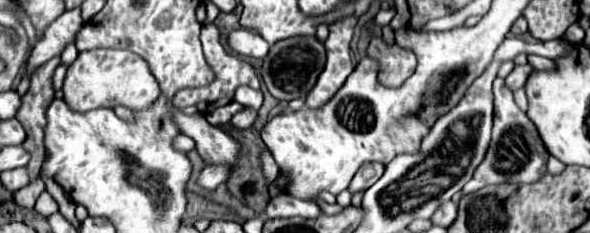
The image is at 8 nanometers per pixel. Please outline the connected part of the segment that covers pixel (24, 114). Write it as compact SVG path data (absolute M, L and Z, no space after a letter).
M60 57L42 65L30 79L30 89L22 95L22 105L16 113L16 119L22 123L26 131L26 141L22 147L30 153L30 161L26 165L30 181L38 179L42 161L44 161L44 129L46 129L46 109L54 101L52 91L52 73L60 65Z

